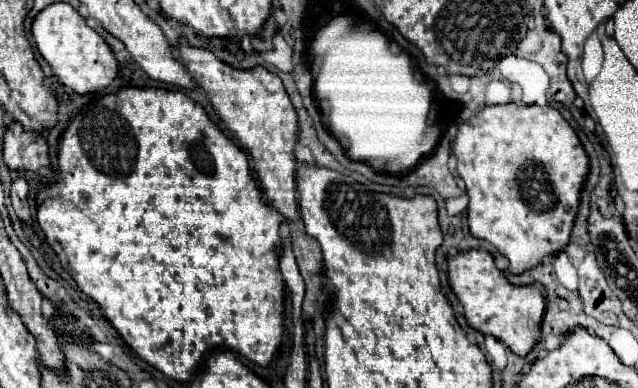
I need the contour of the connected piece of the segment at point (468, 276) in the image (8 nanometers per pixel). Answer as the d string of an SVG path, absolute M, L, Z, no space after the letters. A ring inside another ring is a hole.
M468 250L468 252L460 252L456 256L450 256L448 258L448 282L450 282L450 288L456 294L458 302L464 306L464 318L470 328L474 328L482 334L494 336L496 340L506 344L518 356L526 356L536 346L536 342L540 340L540 322L542 322L544 306L546 306L544 288L540 284L512 286L506 280L504 272L500 272L494 266L494 258L486 250Z

